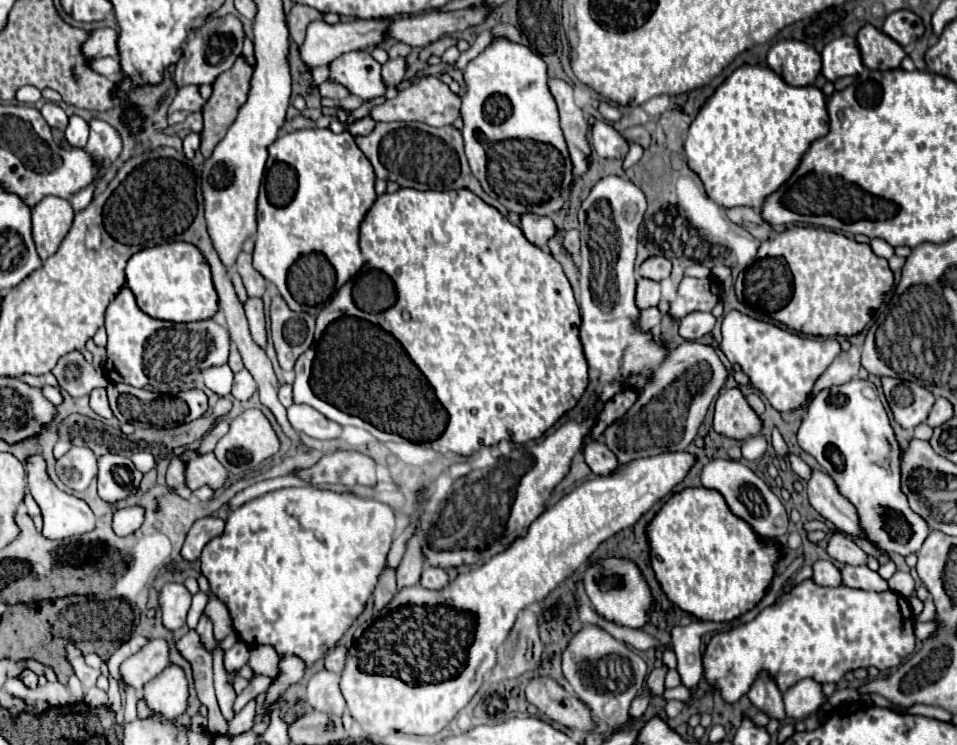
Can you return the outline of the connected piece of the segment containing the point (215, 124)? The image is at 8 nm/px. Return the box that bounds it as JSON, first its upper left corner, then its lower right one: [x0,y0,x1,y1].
[201,56,251,158]

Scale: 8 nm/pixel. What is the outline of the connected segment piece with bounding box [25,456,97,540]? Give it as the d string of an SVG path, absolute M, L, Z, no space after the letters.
M31 456L27 466L27 476L31 478L31 494L35 498L35 502L39 504L41 508L41 514L43 514L43 536L45 538L51 538L51 540L63 540L63 538L71 538L71 536L79 536L79 534L85 534L85 532L91 532L95 528L95 514L93 510L87 506L87 502L83 502L81 498L75 498L71 494L65 494L61 492L47 476L45 472L45 460L41 456Z

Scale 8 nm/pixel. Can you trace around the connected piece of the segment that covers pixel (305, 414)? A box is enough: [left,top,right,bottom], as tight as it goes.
[287,404,341,440]

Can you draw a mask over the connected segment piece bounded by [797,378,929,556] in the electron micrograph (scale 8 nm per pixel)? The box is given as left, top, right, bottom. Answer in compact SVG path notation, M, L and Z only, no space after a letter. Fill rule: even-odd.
M853 378L841 386L817 392L803 416L797 442L801 450L811 454L829 472L841 494L855 502L855 508L863 518L863 526L869 528L871 538L875 536L875 540L879 540L879 546L883 544L885 550L899 552L901 556L907 556L907 552L919 552L929 534L929 526L907 506L907 496L901 492L899 444L873 382ZM887 512L901 514L909 520L911 534L907 540L893 538L889 534Z

